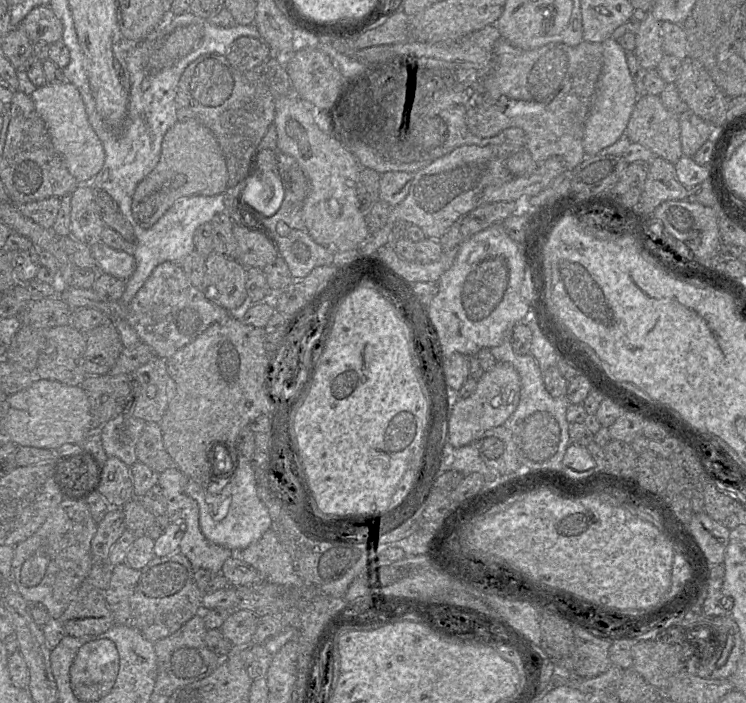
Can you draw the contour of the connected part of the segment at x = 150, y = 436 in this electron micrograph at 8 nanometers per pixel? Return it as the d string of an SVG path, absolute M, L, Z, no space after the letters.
M145 423L136 446L139 462L161 474L173 467L173 460L165 449L159 423Z

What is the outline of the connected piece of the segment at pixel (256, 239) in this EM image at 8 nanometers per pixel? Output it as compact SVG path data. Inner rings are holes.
M234 224L233 234L238 243L238 260L246 268L263 269L279 256L272 238L248 230L245 224Z

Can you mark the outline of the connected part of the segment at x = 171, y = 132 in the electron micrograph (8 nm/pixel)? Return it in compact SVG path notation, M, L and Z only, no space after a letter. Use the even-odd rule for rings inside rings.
M188 119L186 121L178 121L166 132L163 138L162 147L161 147L161 155L160 155L160 159L156 167L137 185L135 189L135 192L132 198L132 204L131 204L133 217L140 227L144 229L149 229L174 204L174 202L177 199L181 197L193 196L193 195L214 196L218 194L224 194L227 190L227 180L228 180L228 173L227 173L226 160L219 146L219 143L217 139L215 138L215 136L213 135L213 133L211 132L211 130L209 130L201 122L195 119Z

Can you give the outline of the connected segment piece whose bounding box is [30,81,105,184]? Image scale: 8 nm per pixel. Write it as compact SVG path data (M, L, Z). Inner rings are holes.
M47 83L30 96L38 115L43 119L55 150L65 162L70 174L79 184L90 183L102 169L105 151L90 125L84 102L78 89L71 83Z

